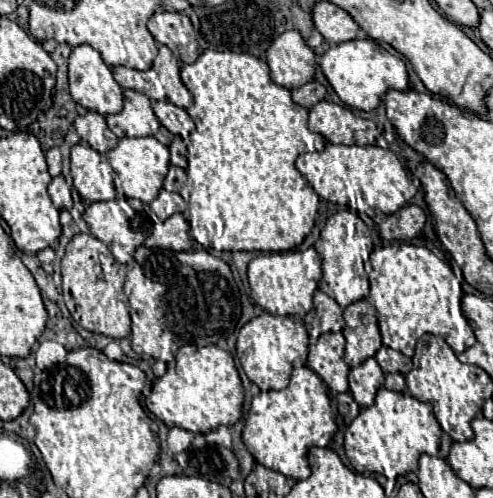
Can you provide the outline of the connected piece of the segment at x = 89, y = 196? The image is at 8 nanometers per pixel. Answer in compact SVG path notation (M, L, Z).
M76 144L72 148L72 172L73 186L78 194L88 202L98 200L114 200L116 190L112 182L112 166L106 160L104 154L96 152L94 148L86 144Z

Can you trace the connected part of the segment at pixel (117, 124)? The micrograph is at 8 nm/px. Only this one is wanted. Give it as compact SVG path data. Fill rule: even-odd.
M124 90L124 108L118 114L106 116L108 128L118 136L154 136L160 122L152 110L150 100L134 90Z

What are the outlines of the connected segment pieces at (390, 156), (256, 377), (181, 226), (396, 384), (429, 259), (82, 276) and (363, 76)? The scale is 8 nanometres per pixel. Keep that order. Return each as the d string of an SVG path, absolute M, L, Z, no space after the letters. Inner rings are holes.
M326 144L322 152L302 154L296 160L296 168L318 196L333 202L339 210L365 213L372 219L380 213L394 214L398 206L404 206L416 194L416 186L412 184L412 178L408 176L396 154L380 146Z
M260 314L252 318L238 334L236 354L240 358L242 370L260 390L282 390L288 386L290 374L296 366L304 366L308 358L308 332L306 328L288 318L274 314Z
M172 214L168 220L160 222L152 234L146 238L146 246L156 248L170 248L170 250L192 250L194 242L188 234L190 224L184 214Z
M394 372L394 374L386 374L386 388L388 390L396 390L396 392L404 392L406 390L406 386L404 386L406 382L404 382L404 376L402 374L398 374L398 372Z
M393 242L374 249L370 264L368 301L376 306L382 342L388 348L412 356L416 340L426 332L442 336L456 354L474 346L476 336L461 310L463 274L452 258L442 260L424 246Z
M78 234L70 240L62 258L62 288L64 302L76 324L94 334L104 334L110 338L128 338L132 308L124 292L124 284L126 264L118 264L104 242L100 242L92 234Z
M370 38L334 44L324 52L320 68L328 78L330 86L334 88L334 92L340 96L340 100L356 110L366 110L366 112L374 110L380 104L386 90L408 88L408 74L404 62Z

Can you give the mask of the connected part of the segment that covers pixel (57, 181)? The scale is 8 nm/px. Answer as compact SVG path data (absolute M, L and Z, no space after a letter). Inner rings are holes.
M58 174L56 178L52 178L52 182L50 182L50 186L48 186L48 194L50 194L50 198L52 198L52 204L54 204L58 210L62 210L62 208L70 210L70 208L72 208L70 188L68 188L68 184L66 184L66 180L64 180L62 174Z

